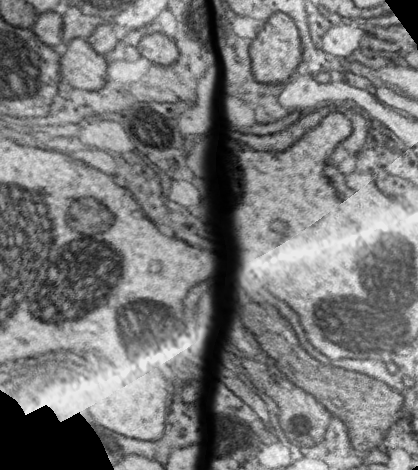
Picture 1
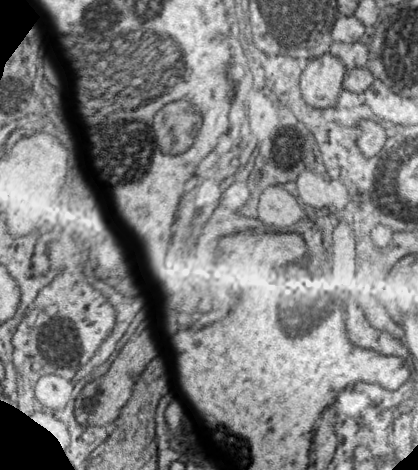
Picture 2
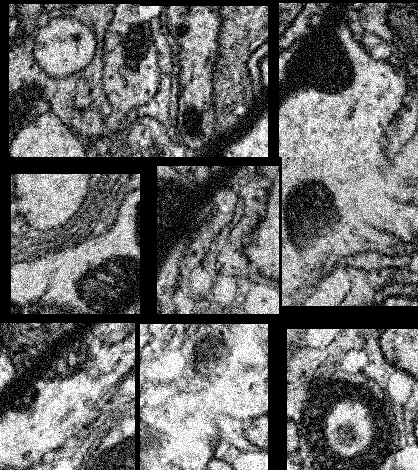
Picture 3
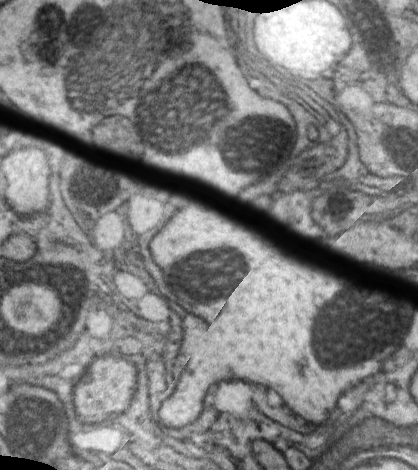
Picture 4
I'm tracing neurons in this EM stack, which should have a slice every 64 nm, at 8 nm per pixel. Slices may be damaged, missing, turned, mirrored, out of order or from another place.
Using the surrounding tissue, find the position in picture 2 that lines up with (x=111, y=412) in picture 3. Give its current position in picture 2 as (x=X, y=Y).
(x=240, y=42)

